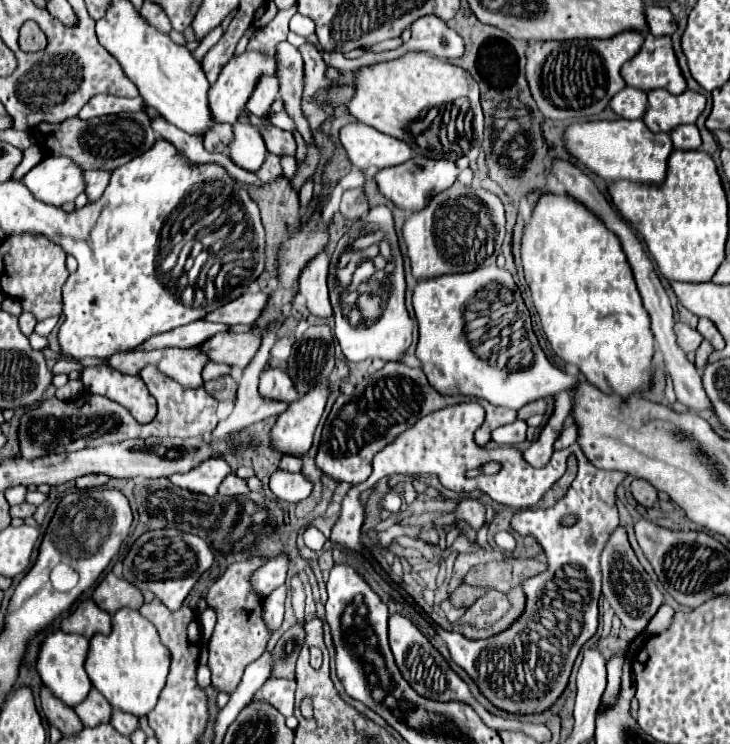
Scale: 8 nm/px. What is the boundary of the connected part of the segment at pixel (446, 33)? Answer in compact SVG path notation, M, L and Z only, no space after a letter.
M436 15L416 19L410 29L412 39L402 45L404 51L428 51L436 57L460 57L464 53L460 35L446 27Z

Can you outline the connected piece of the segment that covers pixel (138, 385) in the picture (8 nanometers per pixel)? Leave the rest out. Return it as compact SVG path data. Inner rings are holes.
M100 363L82 371L82 383L90 393L124 405L136 421L152 421L156 417L156 399L148 393L140 375L126 375Z

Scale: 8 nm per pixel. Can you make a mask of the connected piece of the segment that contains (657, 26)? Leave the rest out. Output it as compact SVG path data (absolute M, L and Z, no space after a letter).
M650 5L646 7L646 21L652 35L672 35L678 29L678 23L674 21L674 15L668 7L662 5Z

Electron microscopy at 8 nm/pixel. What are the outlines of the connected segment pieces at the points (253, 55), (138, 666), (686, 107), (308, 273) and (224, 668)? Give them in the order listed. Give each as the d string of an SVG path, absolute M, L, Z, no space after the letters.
M246 51L238 57L232 57L228 65L224 65L224 69L220 71L218 81L208 91L208 105L212 109L212 121L236 121L240 109L246 105L248 97L252 95L252 89L258 77L264 73L274 75L274 71L276 71L274 57L264 57L262 53L256 53L256 51Z
M124 607L112 617L110 635L96 635L90 639L86 673L92 685L108 699L114 709L144 717L156 707L156 701L166 685L170 661L172 657L162 645L156 627L138 611Z
M654 89L648 93L648 109L642 117L652 133L672 131L684 123L696 123L706 107L702 93L686 89L682 95L672 95L666 89Z
M320 253L318 257L314 257L308 263L308 267L300 275L300 295L304 295L308 311L316 317L322 317L322 319L332 317L332 307L330 307L330 299L328 299L328 285L326 285L328 263L330 263L328 257L324 253Z
M248 559L240 563L232 563L224 575L210 587L206 601L210 607L216 609L218 621L214 627L214 633L210 637L210 657L208 667L212 671L212 685L220 691L232 693L238 685L242 671L248 663L252 663L258 657L258 647L266 647L270 639L270 631L266 629L260 613L262 613L262 599L252 593L248 577L254 569L258 569L264 563L264 559Z

